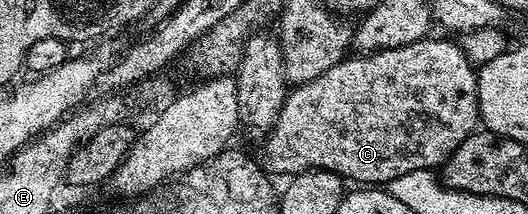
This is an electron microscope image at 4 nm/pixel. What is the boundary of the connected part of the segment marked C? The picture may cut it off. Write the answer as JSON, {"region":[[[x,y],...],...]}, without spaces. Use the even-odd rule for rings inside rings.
{"region":[[[423,39],[417,41],[416,43],[408,43],[404,47],[399,49],[385,49],[379,53],[367,53],[365,55],[350,55],[347,56],[340,63],[336,63],[328,71],[324,71],[324,75],[320,75],[316,79],[312,79],[308,83],[303,85],[293,86],[287,92],[283,103],[280,115],[276,120],[274,120],[274,125],[265,134],[264,140],[266,140],[266,161],[264,160],[264,165],[271,174],[274,173],[286,173],[285,175],[293,175],[295,173],[307,173],[309,169],[327,169],[330,173],[336,173],[339,177],[343,179],[349,179],[358,181],[354,183],[361,183],[366,187],[386,187],[389,186],[392,179],[400,179],[400,175],[408,175],[408,171],[424,171],[425,169],[434,171],[439,167],[445,165],[446,161],[452,155],[452,151],[456,151],[456,147],[460,147],[460,143],[464,143],[464,139],[468,139],[468,135],[472,135],[479,128],[480,118],[478,116],[478,75],[476,72],[476,66],[474,62],[468,59],[468,55],[462,50],[461,44],[457,40],[454,41],[430,41],[431,39]]]}

